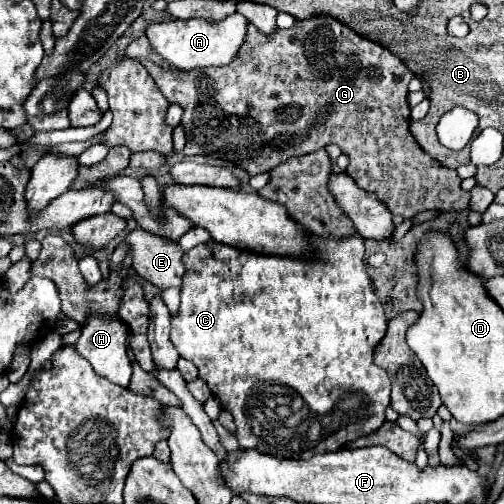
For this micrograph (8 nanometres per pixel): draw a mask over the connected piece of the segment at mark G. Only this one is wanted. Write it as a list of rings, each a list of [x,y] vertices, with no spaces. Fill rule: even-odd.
[[[313,16],[313,18],[307,18],[307,20],[295,20],[295,24],[287,30],[275,30],[271,34],[263,34],[261,30],[257,30],[253,24],[249,24],[249,30],[247,30],[247,42],[245,46],[241,46],[239,54],[235,56],[235,60],[227,66],[219,66],[219,68],[207,68],[207,70],[177,70],[175,66],[171,66],[167,60],[159,58],[159,54],[151,52],[151,46],[149,46],[149,40],[145,36],[133,40],[129,44],[129,48],[125,50],[125,56],[127,58],[137,58],[143,62],[143,66],[149,70],[149,74],[153,76],[155,84],[159,86],[159,90],[173,102],[173,104],[181,104],[185,114],[183,114],[183,126],[185,126],[185,132],[187,132],[187,144],[185,144],[185,154],[187,156],[193,156],[193,154],[201,154],[201,156],[215,156],[215,158],[221,158],[223,162],[229,162],[229,164],[237,164],[241,168],[245,168],[251,176],[255,174],[261,174],[261,172],[267,172],[267,170],[273,170],[275,166],[279,166],[281,162],[287,162],[289,158],[295,158],[295,156],[305,156],[305,154],[311,154],[315,150],[321,150],[325,148],[327,144],[337,144],[343,154],[349,156],[349,166],[347,166],[347,174],[357,182],[357,186],[361,186],[363,190],[367,192],[373,192],[389,210],[393,216],[403,216],[403,218],[413,218],[415,214],[419,212],[425,212],[425,210],[443,210],[443,212],[451,212],[451,210],[463,210],[469,206],[469,192],[461,190],[461,178],[457,176],[455,170],[451,168],[445,168],[441,166],[439,162],[435,162],[427,152],[421,150],[421,146],[415,142],[413,134],[409,132],[409,104],[407,104],[407,86],[409,82],[413,80],[413,72],[395,56],[391,54],[385,46],[377,44],[377,42],[371,42],[367,38],[361,38],[357,32],[353,32],[349,26],[337,22],[337,18],[331,18],[331,16]]]

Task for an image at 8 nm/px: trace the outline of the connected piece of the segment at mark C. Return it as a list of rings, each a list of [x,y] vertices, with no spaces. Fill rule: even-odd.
[[[357,234],[353,238],[345,240],[331,240],[331,238],[321,238],[313,236],[311,244],[315,246],[315,258],[311,260],[301,260],[301,258],[283,258],[283,256],[263,256],[263,254],[251,254],[247,250],[237,250],[237,248],[227,248],[219,250],[219,244],[215,242],[215,250],[211,250],[211,242],[199,244],[185,252],[185,262],[187,262],[187,274],[183,276],[183,286],[181,286],[181,304],[177,316],[171,318],[171,342],[179,350],[181,358],[191,360],[199,368],[199,378],[207,382],[209,390],[221,400],[235,424],[237,424],[237,442],[243,450],[255,448],[261,454],[271,454],[277,458],[299,458],[299,460],[309,460],[315,454],[325,454],[325,452],[337,452],[343,450],[345,444],[357,440],[359,436],[367,436],[375,432],[379,426],[385,422],[385,410],[389,406],[389,394],[391,394],[391,382],[389,376],[383,368],[375,366],[373,354],[375,346],[381,342],[381,338],[387,332],[387,318],[383,312],[383,306],[379,304],[379,298],[371,286],[369,274],[365,270],[365,246],[363,238]],[[303,402],[313,414],[303,414]]]

